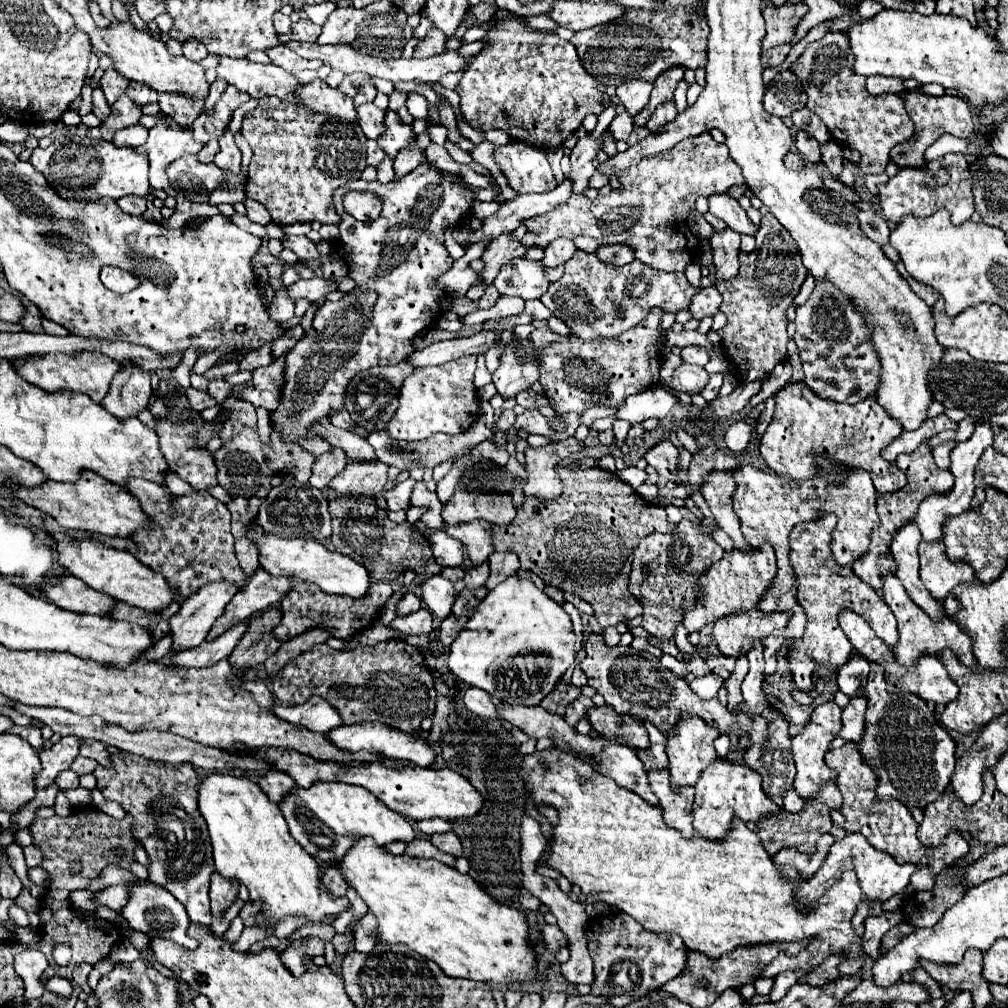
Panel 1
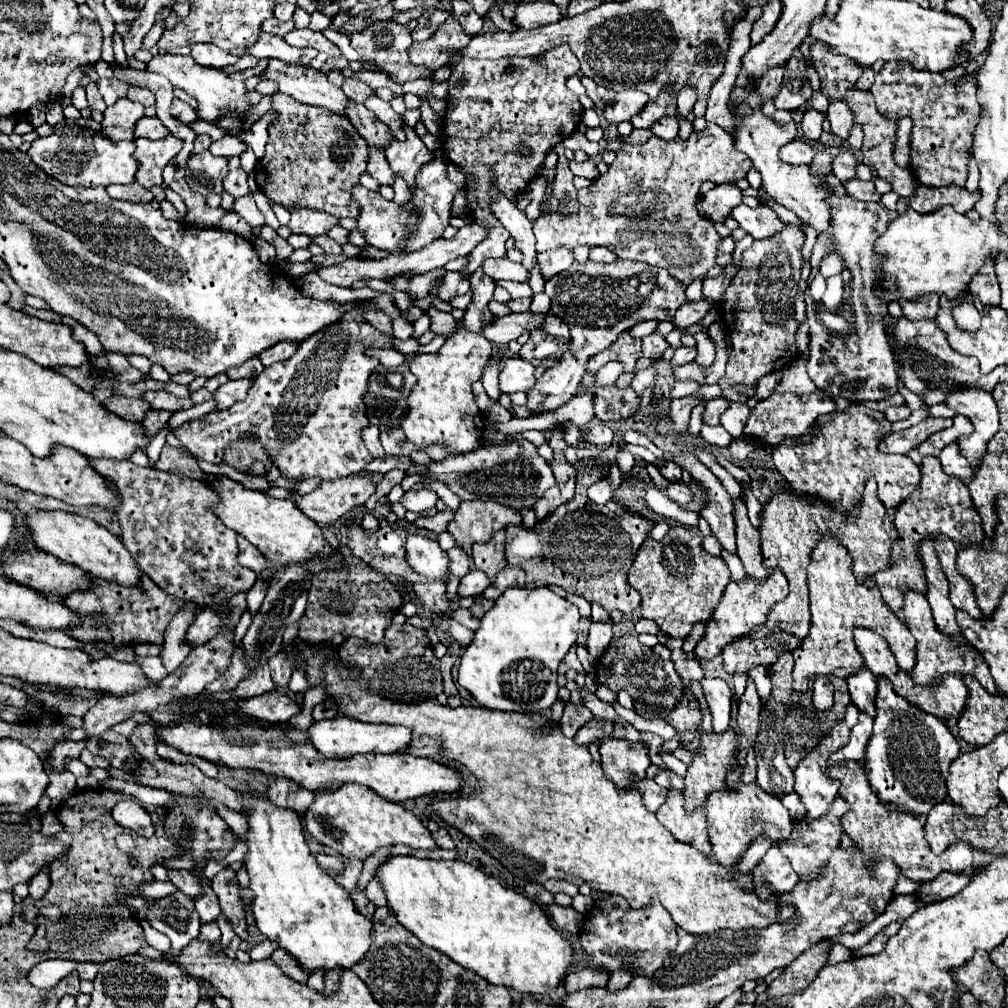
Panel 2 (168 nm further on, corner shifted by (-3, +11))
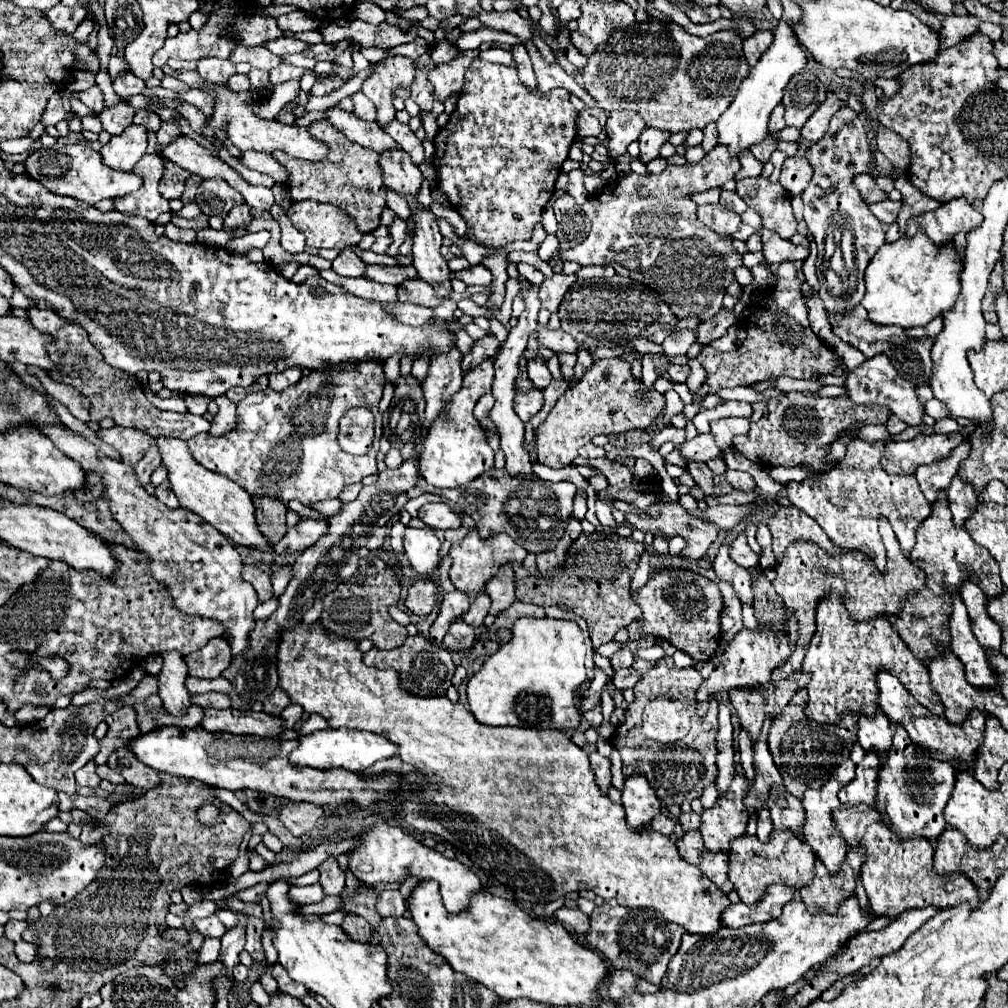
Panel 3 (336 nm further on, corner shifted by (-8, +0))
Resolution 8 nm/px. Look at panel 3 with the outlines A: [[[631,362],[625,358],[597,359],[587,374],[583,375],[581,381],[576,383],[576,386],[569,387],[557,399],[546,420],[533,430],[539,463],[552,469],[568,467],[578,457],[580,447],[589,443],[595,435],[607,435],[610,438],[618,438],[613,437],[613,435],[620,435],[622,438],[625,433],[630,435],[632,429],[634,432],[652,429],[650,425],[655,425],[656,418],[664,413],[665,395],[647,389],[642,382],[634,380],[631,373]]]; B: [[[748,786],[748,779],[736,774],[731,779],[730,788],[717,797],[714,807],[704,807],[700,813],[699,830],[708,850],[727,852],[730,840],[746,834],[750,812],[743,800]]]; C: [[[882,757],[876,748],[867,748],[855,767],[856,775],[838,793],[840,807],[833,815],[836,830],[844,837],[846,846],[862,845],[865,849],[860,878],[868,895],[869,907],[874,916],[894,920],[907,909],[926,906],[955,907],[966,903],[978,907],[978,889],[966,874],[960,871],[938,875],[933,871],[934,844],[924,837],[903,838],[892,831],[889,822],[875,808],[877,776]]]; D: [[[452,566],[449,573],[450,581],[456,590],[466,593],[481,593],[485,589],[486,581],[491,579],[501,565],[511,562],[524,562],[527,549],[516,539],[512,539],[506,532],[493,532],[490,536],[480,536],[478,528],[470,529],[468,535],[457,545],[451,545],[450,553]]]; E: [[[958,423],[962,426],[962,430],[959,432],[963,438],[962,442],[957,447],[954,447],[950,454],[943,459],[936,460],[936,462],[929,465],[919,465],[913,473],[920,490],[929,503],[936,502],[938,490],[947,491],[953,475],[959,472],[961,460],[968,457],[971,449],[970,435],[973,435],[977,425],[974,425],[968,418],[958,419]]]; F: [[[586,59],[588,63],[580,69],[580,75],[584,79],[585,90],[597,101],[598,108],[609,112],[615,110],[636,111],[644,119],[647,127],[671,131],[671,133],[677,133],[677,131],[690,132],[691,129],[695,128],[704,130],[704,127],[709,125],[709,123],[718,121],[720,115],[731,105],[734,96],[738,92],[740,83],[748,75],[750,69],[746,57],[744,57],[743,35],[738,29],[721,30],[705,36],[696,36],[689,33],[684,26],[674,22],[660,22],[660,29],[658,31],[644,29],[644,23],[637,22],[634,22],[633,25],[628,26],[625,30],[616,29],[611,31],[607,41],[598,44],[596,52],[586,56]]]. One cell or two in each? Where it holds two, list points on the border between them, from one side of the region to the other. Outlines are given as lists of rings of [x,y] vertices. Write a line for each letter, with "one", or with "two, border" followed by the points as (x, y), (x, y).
A: one
B: one
C: two, border (840, 804), (863, 802), (874, 806)
D: one
E: one
F: one

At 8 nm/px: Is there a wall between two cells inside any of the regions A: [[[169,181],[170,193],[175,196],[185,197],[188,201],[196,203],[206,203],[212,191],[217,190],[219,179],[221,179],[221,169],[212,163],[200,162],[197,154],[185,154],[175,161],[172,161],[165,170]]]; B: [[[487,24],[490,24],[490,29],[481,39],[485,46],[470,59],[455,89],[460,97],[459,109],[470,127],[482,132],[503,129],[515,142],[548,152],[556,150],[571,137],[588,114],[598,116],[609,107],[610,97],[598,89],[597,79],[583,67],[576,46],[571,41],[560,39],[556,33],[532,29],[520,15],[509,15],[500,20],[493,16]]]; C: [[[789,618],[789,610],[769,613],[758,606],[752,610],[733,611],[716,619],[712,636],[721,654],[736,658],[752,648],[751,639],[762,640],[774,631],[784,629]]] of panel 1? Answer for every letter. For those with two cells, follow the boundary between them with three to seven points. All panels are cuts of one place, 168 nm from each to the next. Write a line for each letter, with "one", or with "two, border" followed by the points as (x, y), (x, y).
A: one
B: one
C: one

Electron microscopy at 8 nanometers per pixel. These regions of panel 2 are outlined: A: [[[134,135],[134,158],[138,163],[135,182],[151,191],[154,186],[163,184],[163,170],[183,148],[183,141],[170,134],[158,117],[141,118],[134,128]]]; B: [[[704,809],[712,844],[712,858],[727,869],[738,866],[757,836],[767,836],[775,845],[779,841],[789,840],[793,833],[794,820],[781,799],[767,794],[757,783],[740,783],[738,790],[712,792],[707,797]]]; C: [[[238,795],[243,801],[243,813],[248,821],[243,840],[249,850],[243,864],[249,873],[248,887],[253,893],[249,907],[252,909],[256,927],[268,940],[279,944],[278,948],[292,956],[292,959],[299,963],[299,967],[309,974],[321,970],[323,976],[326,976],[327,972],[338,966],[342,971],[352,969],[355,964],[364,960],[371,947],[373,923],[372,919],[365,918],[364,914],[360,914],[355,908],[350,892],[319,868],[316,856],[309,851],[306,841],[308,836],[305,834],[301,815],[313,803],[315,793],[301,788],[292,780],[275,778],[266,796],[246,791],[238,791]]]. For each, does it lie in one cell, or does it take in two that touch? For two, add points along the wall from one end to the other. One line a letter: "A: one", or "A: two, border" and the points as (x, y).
A: two, border (170, 134), (156, 140), (139, 136), (136, 138)
B: one
C: two, border (265, 796), (278, 807), (293, 809), (300, 816)

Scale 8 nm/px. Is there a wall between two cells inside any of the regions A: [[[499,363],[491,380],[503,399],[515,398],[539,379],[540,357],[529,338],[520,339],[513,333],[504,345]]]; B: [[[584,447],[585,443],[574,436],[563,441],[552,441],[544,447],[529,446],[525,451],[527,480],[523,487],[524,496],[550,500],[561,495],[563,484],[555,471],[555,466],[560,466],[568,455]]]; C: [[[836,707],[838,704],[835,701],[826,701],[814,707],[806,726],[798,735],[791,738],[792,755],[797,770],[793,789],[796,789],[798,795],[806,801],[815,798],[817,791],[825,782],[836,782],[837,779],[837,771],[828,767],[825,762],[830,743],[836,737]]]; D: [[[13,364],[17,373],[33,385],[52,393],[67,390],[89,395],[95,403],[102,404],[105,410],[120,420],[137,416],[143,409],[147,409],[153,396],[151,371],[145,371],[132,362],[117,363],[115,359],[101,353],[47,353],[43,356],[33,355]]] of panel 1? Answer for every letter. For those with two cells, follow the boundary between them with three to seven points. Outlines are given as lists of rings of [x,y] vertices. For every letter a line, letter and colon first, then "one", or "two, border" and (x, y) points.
A: one
B: one
C: one
D: two, border (123, 364), (111, 379), (108, 392), (101, 401), (102, 403)

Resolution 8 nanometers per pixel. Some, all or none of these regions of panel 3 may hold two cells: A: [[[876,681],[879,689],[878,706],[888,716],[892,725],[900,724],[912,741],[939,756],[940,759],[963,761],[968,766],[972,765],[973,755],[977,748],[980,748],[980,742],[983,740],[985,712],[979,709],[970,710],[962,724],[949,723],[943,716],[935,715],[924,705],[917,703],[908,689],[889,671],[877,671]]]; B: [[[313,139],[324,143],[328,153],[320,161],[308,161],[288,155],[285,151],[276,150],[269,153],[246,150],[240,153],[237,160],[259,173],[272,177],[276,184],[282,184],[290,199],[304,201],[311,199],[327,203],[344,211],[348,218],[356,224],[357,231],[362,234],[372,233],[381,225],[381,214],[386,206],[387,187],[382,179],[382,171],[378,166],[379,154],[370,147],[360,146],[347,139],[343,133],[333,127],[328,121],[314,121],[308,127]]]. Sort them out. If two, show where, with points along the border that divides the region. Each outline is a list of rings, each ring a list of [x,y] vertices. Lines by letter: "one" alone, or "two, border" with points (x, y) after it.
A: one
B: two, border (272, 154), (286, 171), (287, 178), (282, 184)

